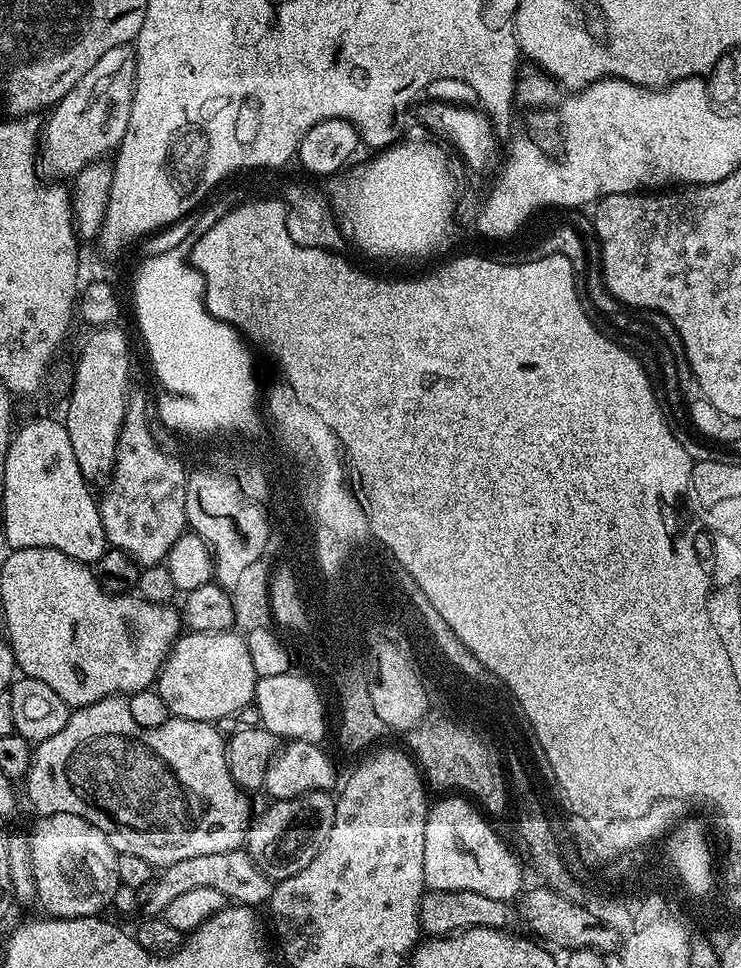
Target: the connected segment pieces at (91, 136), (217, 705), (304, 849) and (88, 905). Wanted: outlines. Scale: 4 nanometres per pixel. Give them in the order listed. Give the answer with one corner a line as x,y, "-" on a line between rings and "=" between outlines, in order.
114,50
102,54
102,58
90,66
89,72
82,74
82,82
66,94
47,113
48,121
45,119
42,124
42,135
38,145
38,164
42,169
43,175
48,178
75,178
83,168
88,164
94,164
105,159
106,154
112,154
117,151
116,142
112,145
112,138
102,136
102,130
106,128
106,112
98,110
100,106
90,106
88,100
94,94
92,84
96,84
98,78
106,76
106,64
112,68
116,64
116,58
120,52
=
188,630
177,637
172,651
165,658
154,690
162,702
166,702
173,717
221,722
227,716
235,717
255,701
257,679
247,639
239,631
=
317,790
304,792
289,800
277,800
269,805
261,816
259,813
251,821
246,851
256,867
273,882
279,882
287,876
298,874
298,870
306,867
320,853
334,822
336,802
327,791
=
50,814
40,816
37,824
30,831
32,846
32,861
34,862
34,882
36,883
36,898
39,907
44,907
49,917
57,920
73,920
87,916
100,916
103,908
113,903
116,891
121,882
118,878
118,853
114,846
86,818
78,818
78,814

